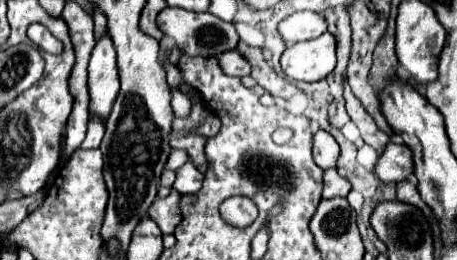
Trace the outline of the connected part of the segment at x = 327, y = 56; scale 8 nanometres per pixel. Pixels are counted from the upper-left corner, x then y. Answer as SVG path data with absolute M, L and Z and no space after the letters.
M323 33L317 39L287 45L281 55L283 73L293 81L321 81L337 65L335 37Z

